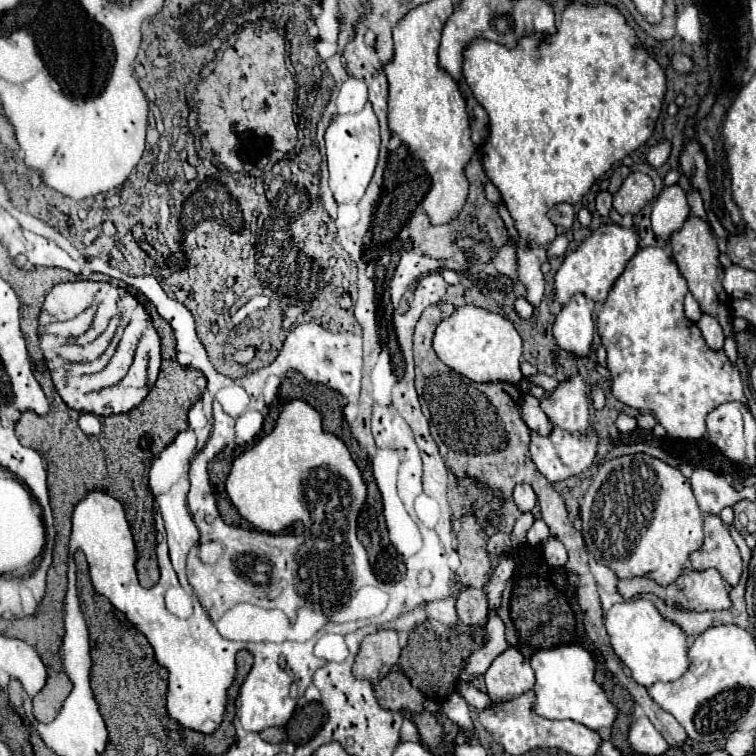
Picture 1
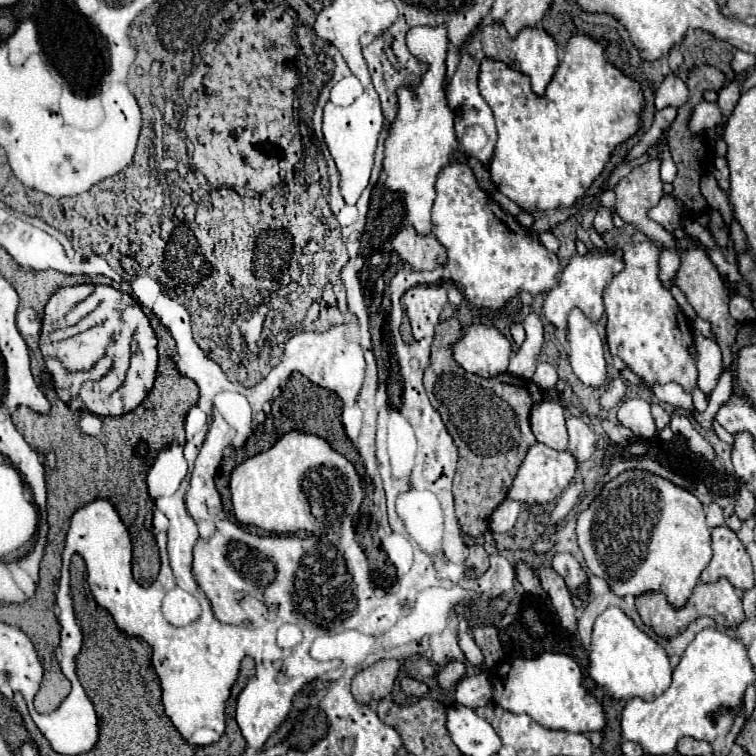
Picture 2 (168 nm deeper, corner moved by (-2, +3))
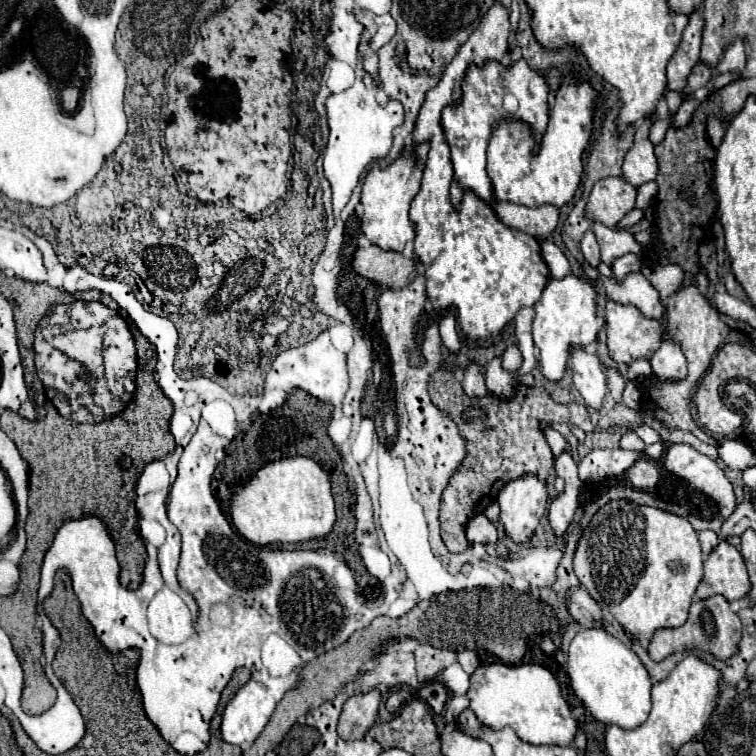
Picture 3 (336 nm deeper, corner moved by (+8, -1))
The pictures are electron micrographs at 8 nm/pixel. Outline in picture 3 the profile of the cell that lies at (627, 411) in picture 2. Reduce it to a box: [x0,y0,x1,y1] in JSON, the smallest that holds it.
[633,424,661,446]

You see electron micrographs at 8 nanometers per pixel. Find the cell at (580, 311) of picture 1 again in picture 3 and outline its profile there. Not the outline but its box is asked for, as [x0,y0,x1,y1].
[571,348,609,410]

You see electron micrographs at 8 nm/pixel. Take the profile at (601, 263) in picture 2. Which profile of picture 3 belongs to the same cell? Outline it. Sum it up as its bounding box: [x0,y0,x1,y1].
[533,276,605,382]

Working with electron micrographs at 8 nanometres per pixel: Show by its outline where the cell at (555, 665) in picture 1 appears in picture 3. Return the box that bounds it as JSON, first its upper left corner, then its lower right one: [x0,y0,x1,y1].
[467,664,577,746]

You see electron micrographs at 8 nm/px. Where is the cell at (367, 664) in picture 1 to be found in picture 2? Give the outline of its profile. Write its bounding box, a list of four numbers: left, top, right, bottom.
[351,660,399,704]

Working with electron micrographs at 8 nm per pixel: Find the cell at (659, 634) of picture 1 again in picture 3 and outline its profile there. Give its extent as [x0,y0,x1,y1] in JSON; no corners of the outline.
[567,628,651,730]

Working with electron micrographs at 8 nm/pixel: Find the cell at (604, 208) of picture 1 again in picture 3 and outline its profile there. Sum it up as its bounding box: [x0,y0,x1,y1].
[581,230,601,268]

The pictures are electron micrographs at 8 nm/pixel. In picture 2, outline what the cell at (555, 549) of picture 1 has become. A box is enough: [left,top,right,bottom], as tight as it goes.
[551,552,589,600]

